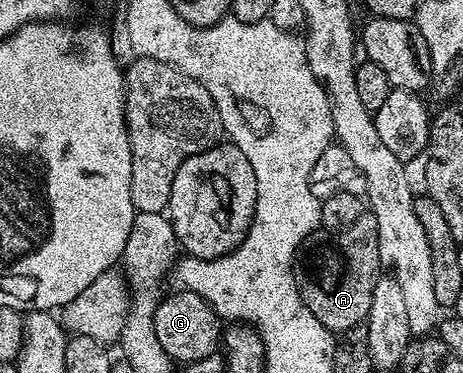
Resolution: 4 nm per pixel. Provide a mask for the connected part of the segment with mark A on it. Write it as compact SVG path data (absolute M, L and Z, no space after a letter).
M366 212L341 230L317 229L296 250L296 287L310 312L333 332L346 332L361 325L370 312L370 300L382 259L374 241L376 221Z

